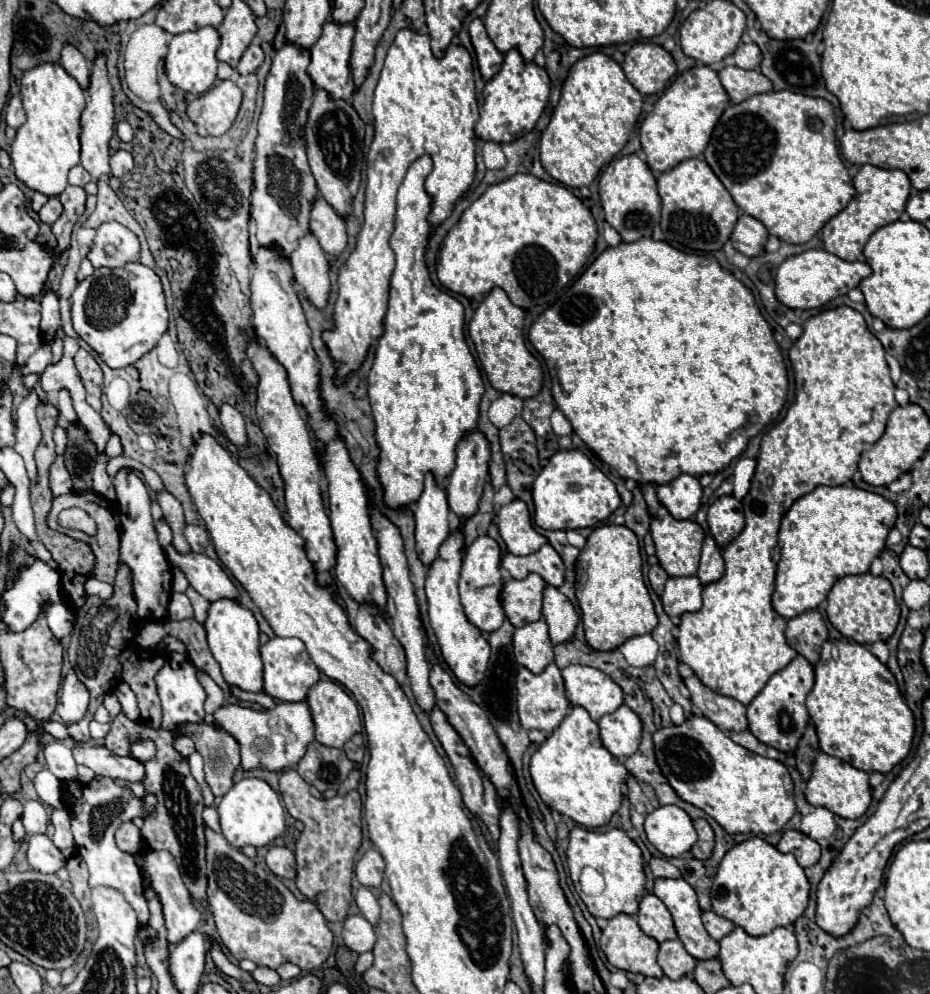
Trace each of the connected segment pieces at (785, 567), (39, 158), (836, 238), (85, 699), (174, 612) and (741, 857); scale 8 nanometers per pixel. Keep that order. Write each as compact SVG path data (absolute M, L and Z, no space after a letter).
M821 485L797 499L779 529L781 561L777 565L773 609L785 619L793 619L817 609L841 577L867 573L871 561L883 551L895 519L897 509L891 501L853 485Z
M43 63L25 71L21 79L21 99L27 121L17 129L11 147L11 161L17 179L33 191L57 197L67 187L67 173L79 165L79 115L83 113L85 91L59 65Z
M863 165L859 173L853 177L855 185L855 197L849 201L849 205L837 213L821 231L821 239L825 245L825 251L837 255L843 261L855 261L861 257L861 251L867 243L867 239L883 225L895 223L901 213L905 211L905 203L911 193L909 177L899 169L881 169L873 165Z
M71 671L61 685L57 713L67 725L71 725L71 723L79 723L79 719L83 719L83 715L87 713L87 707L89 707L89 691Z
M173 593L169 601L169 617L167 619L189 619L193 617L191 601L185 593Z
M751 837L729 849L719 863L711 887L713 911L733 925L743 927L747 935L761 937L777 927L789 927L803 915L809 903L809 881L803 867L791 853L783 855L759 837Z

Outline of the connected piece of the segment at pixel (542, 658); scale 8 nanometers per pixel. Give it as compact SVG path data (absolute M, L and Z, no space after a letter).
M543 619L515 629L513 655L519 665L533 673L541 673L553 661L553 645Z

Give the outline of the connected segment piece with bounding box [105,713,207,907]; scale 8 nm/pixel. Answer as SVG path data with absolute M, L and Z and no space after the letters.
M119 713L111 721L111 731L105 737L105 747L115 751L115 755L131 755L131 743L135 739L151 739L155 743L155 757L145 761L145 777L143 785L147 793L157 795L159 805L153 815L145 817L145 825L141 829L143 841L153 851L171 851L175 861L179 863L179 871L183 875L183 883L191 895L191 901L197 907L207 905L207 839L205 839L205 823L203 823L203 795L199 783L189 773L189 763L183 755L173 749L173 735L163 729L151 729L145 723L133 723L123 713Z

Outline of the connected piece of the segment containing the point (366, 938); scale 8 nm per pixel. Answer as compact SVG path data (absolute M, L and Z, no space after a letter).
M349 915L343 925L343 941L351 951L365 953L375 945L375 931L363 915Z

